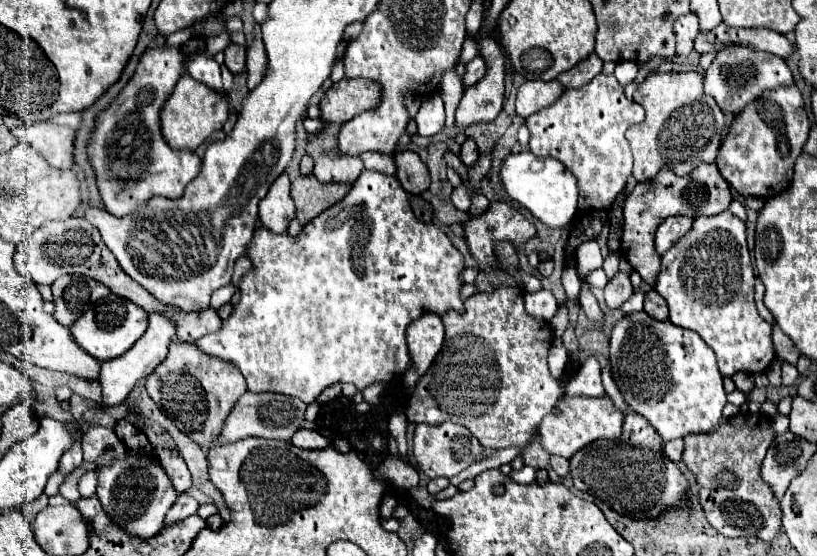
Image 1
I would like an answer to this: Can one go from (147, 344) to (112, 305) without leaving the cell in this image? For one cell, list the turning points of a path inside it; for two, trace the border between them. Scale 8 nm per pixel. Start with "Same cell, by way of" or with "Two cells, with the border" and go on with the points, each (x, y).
Two cells, with the border (101, 362), (114, 360), (130, 350), (134, 343), (146, 332), (149, 314)

